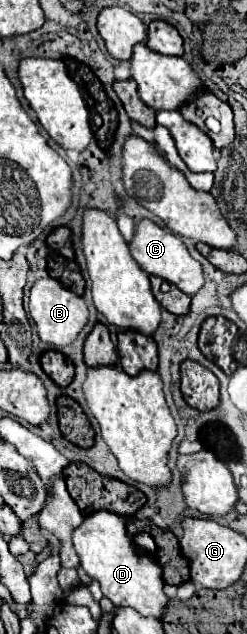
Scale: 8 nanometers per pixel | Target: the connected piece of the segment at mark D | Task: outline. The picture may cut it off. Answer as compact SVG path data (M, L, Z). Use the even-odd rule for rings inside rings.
M97 511L85 517L85 523L73 531L73 545L81 559L81 567L99 581L103 595L109 597L115 607L133 607L145 617L165 617L169 597L165 595L161 565L155 563L153 555L143 553L133 545L125 517L111 511Z

